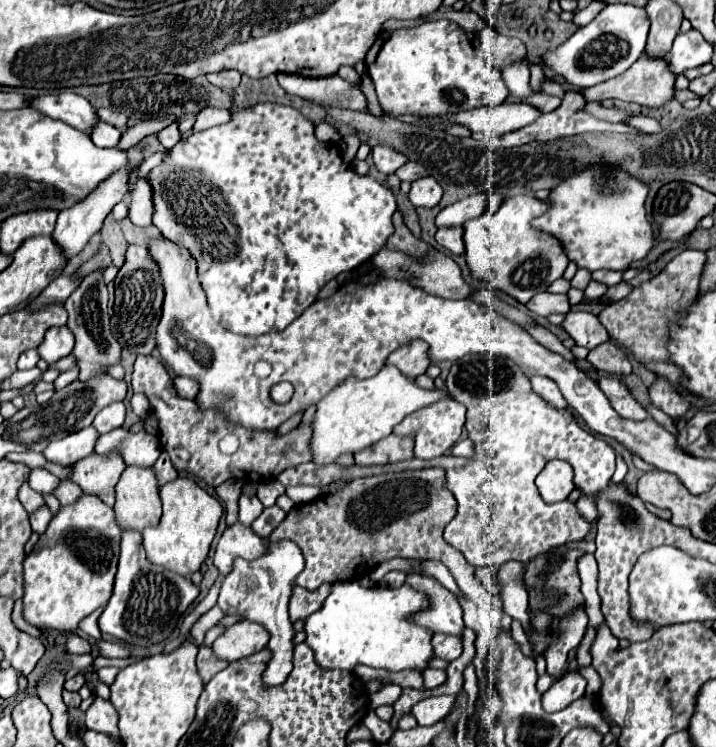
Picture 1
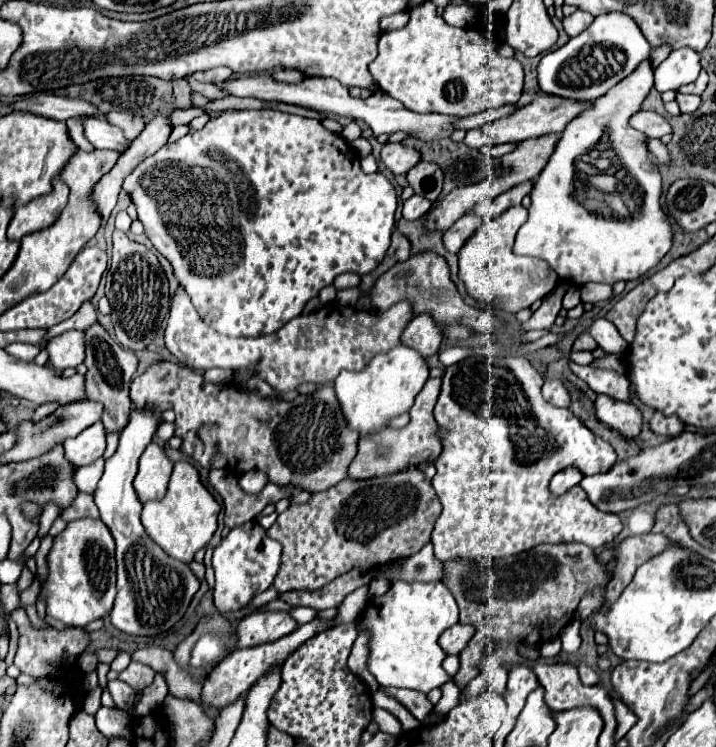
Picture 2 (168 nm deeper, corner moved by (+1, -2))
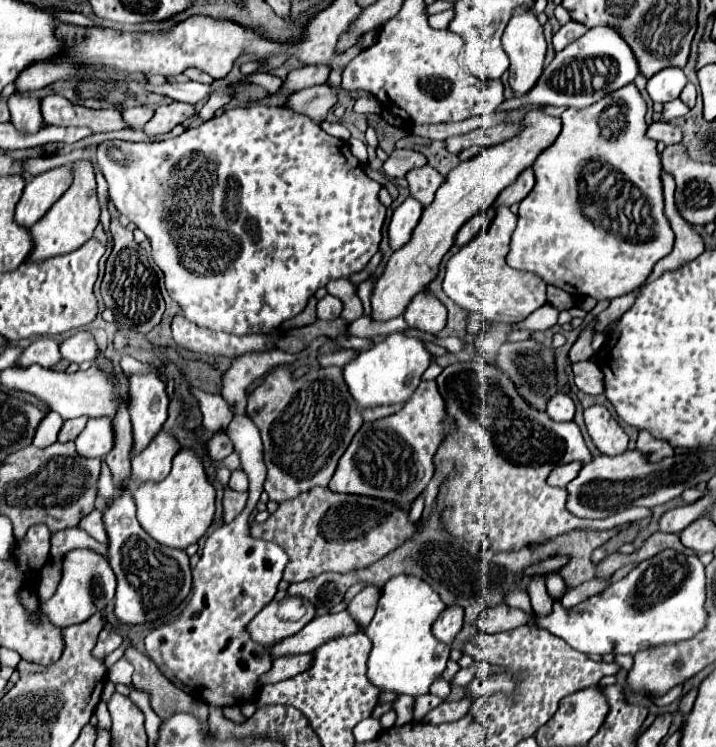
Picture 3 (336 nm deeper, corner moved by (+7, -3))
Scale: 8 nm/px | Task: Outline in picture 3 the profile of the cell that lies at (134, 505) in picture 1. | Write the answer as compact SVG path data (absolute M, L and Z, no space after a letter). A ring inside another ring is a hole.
M159 431L157 437L133 457L133 481L141 485L145 481L163 481L171 471L171 459L181 449L179 441L167 431Z

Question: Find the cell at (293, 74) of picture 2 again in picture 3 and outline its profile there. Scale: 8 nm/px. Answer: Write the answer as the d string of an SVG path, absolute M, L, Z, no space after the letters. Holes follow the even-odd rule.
M257 71L252 75L243 77L240 82L259 85L263 87L270 95L275 94L283 83L279 77L261 71Z

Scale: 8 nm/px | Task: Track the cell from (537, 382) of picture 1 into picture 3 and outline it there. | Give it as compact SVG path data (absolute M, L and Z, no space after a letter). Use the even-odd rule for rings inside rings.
M557 393L557 395L551 397L549 403L547 403L547 415L549 415L553 421L557 421L557 423L573 421L573 417L575 417L573 399L571 399L569 395Z

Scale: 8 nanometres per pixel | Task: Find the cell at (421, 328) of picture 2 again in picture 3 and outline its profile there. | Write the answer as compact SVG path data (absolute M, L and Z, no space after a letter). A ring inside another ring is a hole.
M423 291L417 297L413 297L413 301L407 305L403 317L407 319L407 323L411 327L437 335L445 327L447 309L431 291Z

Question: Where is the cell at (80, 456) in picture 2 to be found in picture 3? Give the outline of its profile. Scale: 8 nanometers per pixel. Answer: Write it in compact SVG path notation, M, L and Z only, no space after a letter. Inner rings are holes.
M109 417L89 419L87 427L75 439L77 453L83 457L105 457L113 449L113 423Z

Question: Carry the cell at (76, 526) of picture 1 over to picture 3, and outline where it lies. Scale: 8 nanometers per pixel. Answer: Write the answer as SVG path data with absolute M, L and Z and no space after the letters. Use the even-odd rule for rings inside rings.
M75 549L63 559L63 579L55 595L43 603L43 611L49 621L57 627L69 627L87 621L93 613L105 609L115 597L115 575L109 567L109 561L95 551Z

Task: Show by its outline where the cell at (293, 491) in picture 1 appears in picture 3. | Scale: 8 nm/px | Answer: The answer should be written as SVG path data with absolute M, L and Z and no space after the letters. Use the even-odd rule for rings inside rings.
M405 403L396 404L396 405L377 405L377 407L373 407L373 409L365 409L363 411L363 419L365 421L375 421L375 419L381 419L381 417L385 417L385 415L393 415L395 411L399 411Z

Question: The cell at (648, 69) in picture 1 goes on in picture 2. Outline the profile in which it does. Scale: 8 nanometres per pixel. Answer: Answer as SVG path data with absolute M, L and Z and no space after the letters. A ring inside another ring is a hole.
M539 96L537 100L533 100L531 104L517 108L511 116L489 122L481 128L473 128L467 132L465 144L471 148L483 148L487 144L505 144L505 142L523 142L527 138L537 138L537 136L545 136L545 134L559 134L563 132L563 128L575 118L579 116L579 112L591 108L593 102L587 100L587 104L579 104L579 100L563 100L561 96Z

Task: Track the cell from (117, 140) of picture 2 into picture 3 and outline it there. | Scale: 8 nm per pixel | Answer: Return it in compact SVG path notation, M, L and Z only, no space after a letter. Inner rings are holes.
M249 103L247 107L237 107L237 109L227 109L221 117L213 117L213 119L209 119L209 121L205 121L205 123L199 123L199 125L195 125L195 127L189 127L189 129L185 129L185 133L181 133L179 137L175 137L175 139L167 139L167 141L159 141L159 143L127 143L127 141L105 141L105 143L101 143L99 145L99 149L97 149L97 161L99 161L99 167L101 167L101 173L105 175L105 179L107 179L107 185L109 185L109 195L111 195L111 201L113 201L113 205L117 207L117 211L121 213L121 215L125 215L125 217L129 217L135 225L137 225L137 229L141 229L145 235L147 235L147 239L149 239L149 243L151 243L151 249L153 249L153 261L159 265L159 269L163 271L163 275L165 275L165 287L167 287L167 293L169 293L169 297L181 307L181 313L183 313L183 317L185 319L189 319L191 323L195 323L195 325L199 325L199 327L207 327L207 329L213 329L213 331L223 331L223 333L231 333L231 335L251 335L251 333L271 333L271 331L275 331L285 319L291 319L291 317L295 317L297 313L301 313L303 309L305 309L305 305L307 305L307 301L309 301L309 297L319 289L319 287L325 287L331 279L339 279L339 277L349 277L351 273L357 273L357 271L361 271L365 265L367 265L367 261L377 253L377 249L379 249L379 241L381 241L381 227L383 227L383 221L385 221L385 207L381 205L381 201L379 201L379 183L375 183L375 181L371 181L365 173L363 173L363 167L361 167L361 163L351 155L351 151L347 151L347 143L345 141L341 141L341 139L335 139L335 137L331 137L331 135L327 135L321 127L319 127L319 123L315 123L313 119L309 119L307 115L301 115L301 113L295 113L295 111L291 111L291 109L287 109L287 107L267 107L267 105L263 105L263 103Z

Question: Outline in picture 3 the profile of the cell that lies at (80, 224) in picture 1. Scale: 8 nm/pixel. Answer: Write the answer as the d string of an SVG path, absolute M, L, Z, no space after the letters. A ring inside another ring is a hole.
M169 103L169 105L161 105L153 119L145 125L145 133L147 135L161 135L161 133L169 133L175 125L187 121L189 117L195 115L195 107L189 103Z

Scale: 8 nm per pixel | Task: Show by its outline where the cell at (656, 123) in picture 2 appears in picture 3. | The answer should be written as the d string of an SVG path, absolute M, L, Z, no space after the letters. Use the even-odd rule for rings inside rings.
M657 121L657 123L649 125L647 137L653 139L653 141L663 141L665 145L675 145L675 143L681 143L683 131L677 125L673 125L673 123Z

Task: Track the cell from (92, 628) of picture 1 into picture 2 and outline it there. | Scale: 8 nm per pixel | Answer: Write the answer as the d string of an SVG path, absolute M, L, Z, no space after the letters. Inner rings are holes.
M120 651L110 665L110 670L107 675L108 680L118 677L119 672L122 672L130 663L131 655L125 651Z

